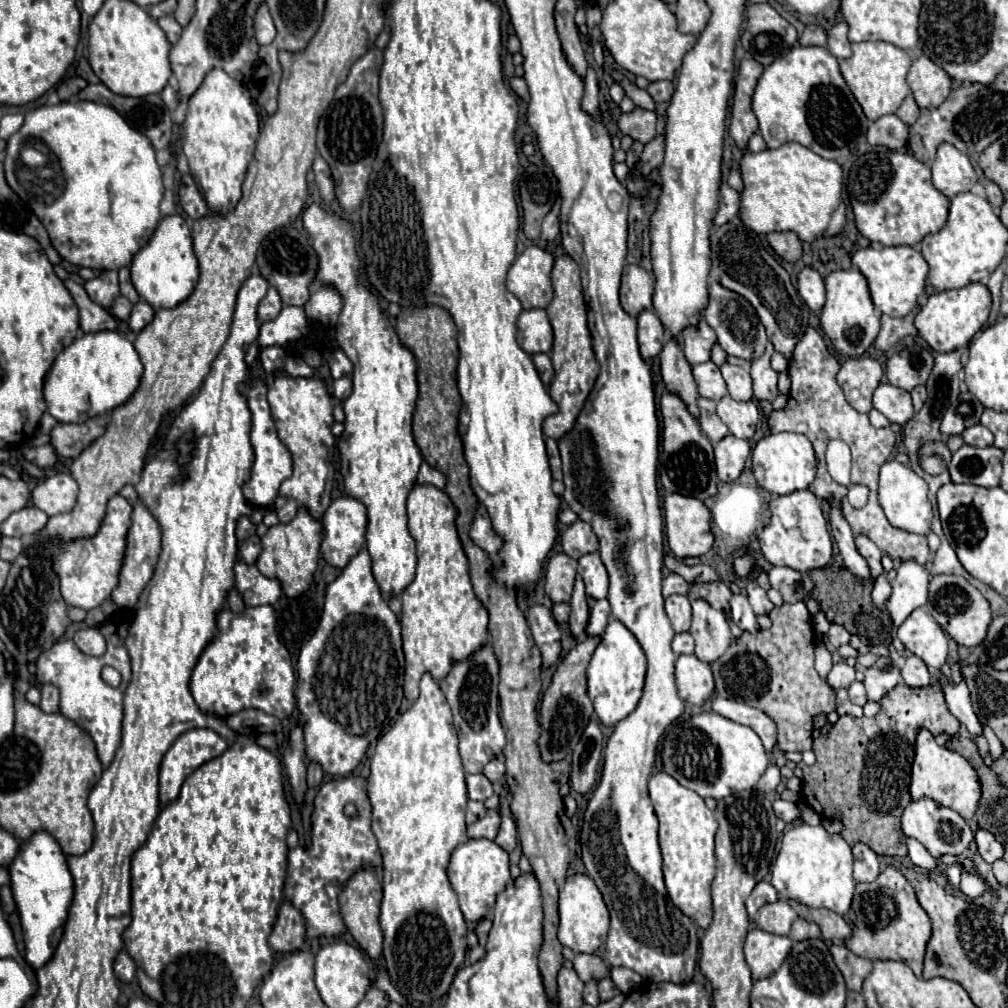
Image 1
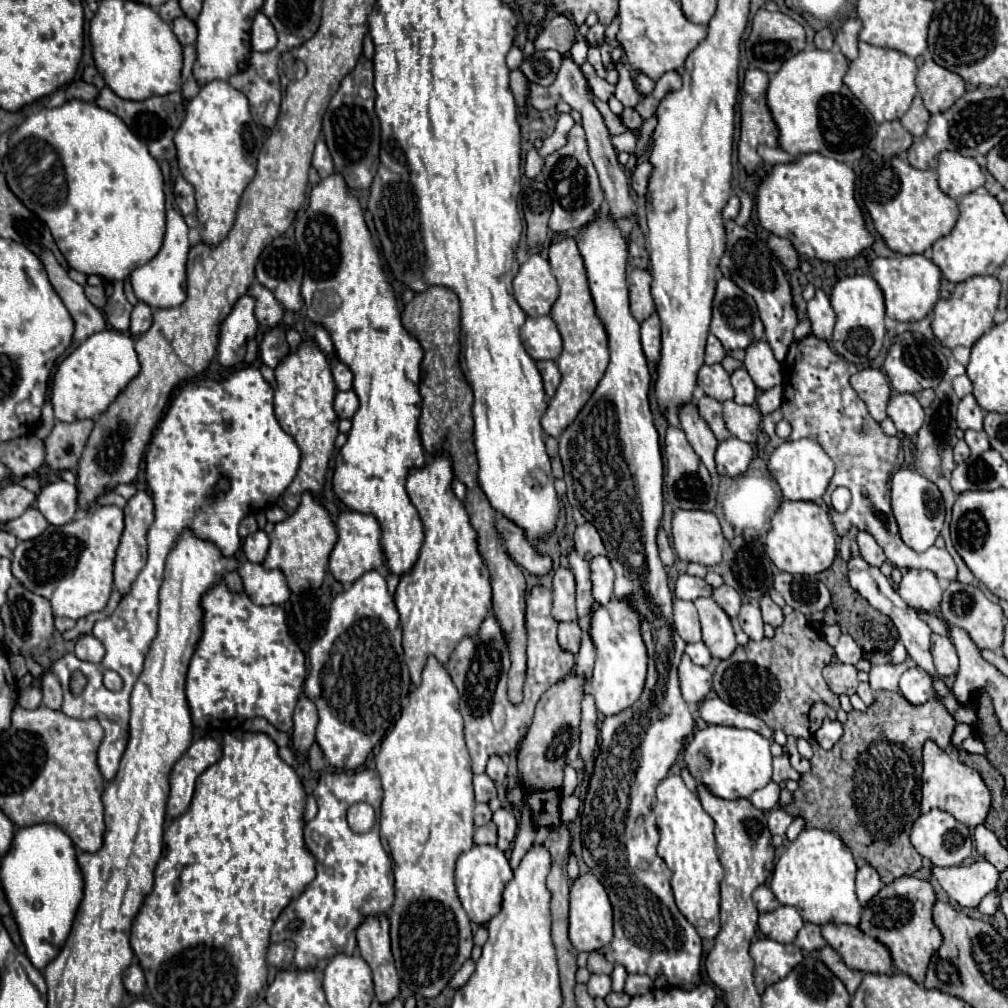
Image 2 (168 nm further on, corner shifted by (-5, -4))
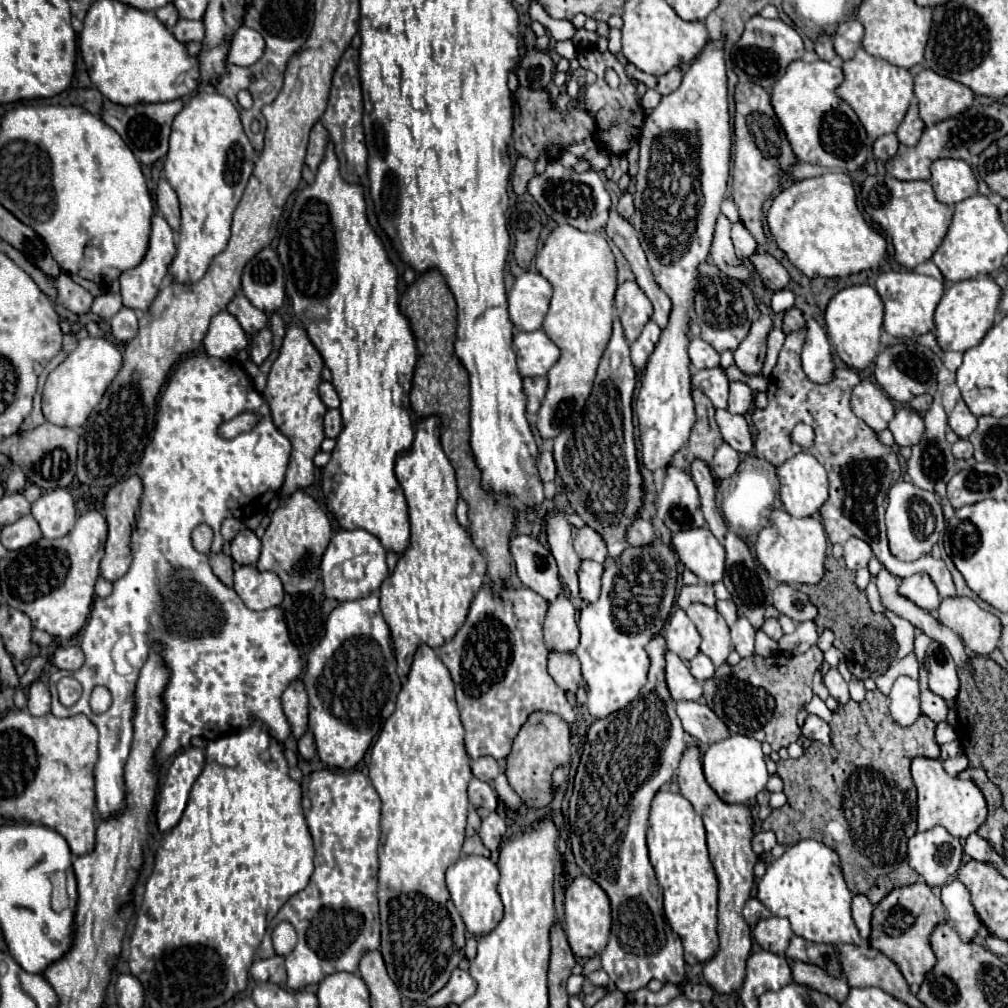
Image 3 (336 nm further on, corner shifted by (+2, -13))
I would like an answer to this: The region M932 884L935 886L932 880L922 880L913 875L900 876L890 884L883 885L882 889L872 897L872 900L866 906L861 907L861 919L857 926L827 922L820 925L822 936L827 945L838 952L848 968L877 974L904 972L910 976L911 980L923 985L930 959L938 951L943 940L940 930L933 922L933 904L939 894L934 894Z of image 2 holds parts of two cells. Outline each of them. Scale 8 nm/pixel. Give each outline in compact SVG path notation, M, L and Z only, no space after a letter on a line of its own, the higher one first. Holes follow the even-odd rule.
M904 875L883 885L872 900L861 907L861 919L857 925L866 936L888 948L895 971L904 972L920 985L925 981L932 955L938 951L943 940L933 922L933 904L939 894L934 894L932 884L935 886L932 880Z
M827 922L820 925L827 945L834 948L848 968L865 973L893 974L895 969L888 948L849 924Z

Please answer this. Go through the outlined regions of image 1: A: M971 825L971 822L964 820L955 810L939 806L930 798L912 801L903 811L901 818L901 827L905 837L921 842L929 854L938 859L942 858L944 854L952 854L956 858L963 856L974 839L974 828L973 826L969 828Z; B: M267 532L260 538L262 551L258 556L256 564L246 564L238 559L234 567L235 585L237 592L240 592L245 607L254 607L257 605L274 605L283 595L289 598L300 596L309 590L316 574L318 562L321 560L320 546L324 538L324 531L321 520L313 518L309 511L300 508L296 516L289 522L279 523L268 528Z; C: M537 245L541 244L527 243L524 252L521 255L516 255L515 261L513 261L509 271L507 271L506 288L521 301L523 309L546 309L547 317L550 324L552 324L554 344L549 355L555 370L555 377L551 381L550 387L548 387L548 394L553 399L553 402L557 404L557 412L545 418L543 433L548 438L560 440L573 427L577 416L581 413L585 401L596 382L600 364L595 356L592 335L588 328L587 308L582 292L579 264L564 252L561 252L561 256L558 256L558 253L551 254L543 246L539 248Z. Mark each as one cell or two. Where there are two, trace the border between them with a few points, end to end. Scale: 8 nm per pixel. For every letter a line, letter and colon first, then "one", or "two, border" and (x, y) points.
A: one
B: two, border (256, 564), (256, 567), (263, 574), (275, 577), (280, 582), (283, 594)
C: two, border (555, 254), (550, 270), (553, 293), (546, 308)

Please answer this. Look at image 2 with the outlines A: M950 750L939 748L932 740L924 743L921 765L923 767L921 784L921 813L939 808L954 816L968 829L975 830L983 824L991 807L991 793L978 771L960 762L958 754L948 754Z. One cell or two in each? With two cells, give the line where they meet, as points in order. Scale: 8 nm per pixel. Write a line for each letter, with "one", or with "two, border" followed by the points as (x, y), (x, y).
A: one

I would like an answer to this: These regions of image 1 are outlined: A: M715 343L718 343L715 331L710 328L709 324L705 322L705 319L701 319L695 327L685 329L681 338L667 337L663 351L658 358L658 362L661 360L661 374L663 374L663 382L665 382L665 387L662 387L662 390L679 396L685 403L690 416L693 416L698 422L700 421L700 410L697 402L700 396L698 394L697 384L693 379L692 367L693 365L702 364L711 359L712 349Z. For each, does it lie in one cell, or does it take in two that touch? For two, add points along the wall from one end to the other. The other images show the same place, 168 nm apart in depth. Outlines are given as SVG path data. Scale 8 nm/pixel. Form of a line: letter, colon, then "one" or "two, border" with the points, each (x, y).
A: two, border (681, 338), (680, 342), (684, 357), (692, 366)

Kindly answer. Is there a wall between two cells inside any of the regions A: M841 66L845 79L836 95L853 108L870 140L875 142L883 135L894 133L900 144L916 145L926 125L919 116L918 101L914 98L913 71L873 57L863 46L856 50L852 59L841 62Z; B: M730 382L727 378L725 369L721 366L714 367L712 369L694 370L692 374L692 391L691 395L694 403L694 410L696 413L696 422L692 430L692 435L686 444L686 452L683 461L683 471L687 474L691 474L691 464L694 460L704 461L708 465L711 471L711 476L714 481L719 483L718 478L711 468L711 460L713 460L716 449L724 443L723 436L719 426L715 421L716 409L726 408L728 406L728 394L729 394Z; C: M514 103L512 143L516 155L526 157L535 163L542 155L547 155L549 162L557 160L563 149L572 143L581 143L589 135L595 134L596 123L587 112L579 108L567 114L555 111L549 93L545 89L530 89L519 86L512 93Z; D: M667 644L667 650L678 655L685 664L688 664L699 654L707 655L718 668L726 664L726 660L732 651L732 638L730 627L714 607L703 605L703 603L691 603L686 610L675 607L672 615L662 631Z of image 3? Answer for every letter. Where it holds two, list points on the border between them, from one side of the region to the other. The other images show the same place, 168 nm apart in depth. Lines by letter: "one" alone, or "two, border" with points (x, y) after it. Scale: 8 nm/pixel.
A: two, border (914, 98), (909, 103), (902, 121), (894, 133)
B: two, border (692, 386), (696, 386), (716, 408)
C: one
D: two, border (685, 610), (684, 612), (701, 637), (699, 643), (700, 651)

